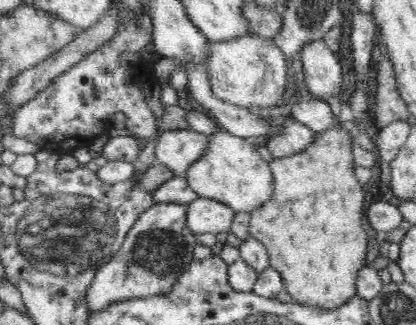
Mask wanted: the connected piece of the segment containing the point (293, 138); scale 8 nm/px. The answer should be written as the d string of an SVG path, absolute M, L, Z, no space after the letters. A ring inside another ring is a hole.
M292 116L282 126L282 134L267 142L268 150L274 158L287 158L293 154L301 154L316 140L316 134L306 126L297 122Z

